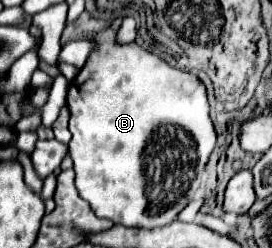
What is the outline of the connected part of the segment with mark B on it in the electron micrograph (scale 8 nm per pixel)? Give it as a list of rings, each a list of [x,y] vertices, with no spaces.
[[[116,17],[102,31],[98,31],[92,37],[96,47],[88,55],[84,67],[80,69],[80,73],[74,77],[74,81],[68,87],[70,133],[72,133],[72,139],[68,143],[70,145],[70,157],[74,161],[74,171],[76,171],[76,189],[78,189],[80,197],[90,203],[92,211],[98,217],[106,217],[106,219],[110,219],[110,221],[114,221],[118,225],[124,225],[124,227],[156,229],[156,227],[172,223],[176,219],[176,215],[188,205],[190,197],[196,193],[196,189],[200,185],[200,179],[202,179],[204,165],[206,165],[206,161],[208,161],[208,157],[210,157],[210,153],[212,153],[212,149],[216,145],[216,131],[214,131],[214,123],[212,123],[212,119],[208,115],[208,99],[206,99],[204,83],[196,75],[168,65],[164,59],[160,59],[158,55],[142,49],[138,43],[124,43],[124,45],[116,43],[116,31],[118,31],[120,25],[122,25],[122,17]]]

